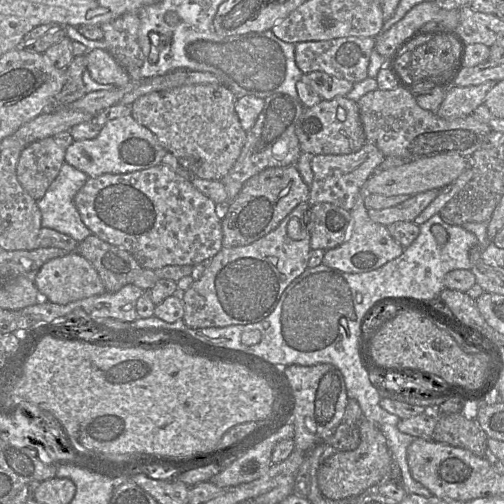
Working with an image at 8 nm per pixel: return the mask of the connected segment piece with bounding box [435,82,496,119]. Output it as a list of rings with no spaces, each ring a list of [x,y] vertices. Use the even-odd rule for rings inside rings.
[[[485,82],[466,87],[456,85],[446,91],[444,100],[435,113],[445,119],[471,115],[478,106],[483,104],[486,94],[495,83]]]

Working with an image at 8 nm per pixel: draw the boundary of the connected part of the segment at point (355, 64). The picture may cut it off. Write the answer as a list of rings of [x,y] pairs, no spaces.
[[[348,36],[330,40],[298,42],[295,44],[295,62],[304,75],[312,71],[323,71],[357,83],[368,77],[369,59],[374,47],[374,37]]]

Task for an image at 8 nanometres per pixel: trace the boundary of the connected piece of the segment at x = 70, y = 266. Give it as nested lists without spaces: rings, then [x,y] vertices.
[[[78,252],[47,261],[36,275],[34,284],[48,301],[57,304],[106,292],[96,269]]]

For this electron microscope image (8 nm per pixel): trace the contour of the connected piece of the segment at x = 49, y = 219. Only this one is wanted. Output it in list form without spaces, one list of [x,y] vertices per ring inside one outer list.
[[[64,162],[57,178],[39,200],[42,227],[67,234],[77,242],[92,234],[83,223],[74,198],[89,176]]]

